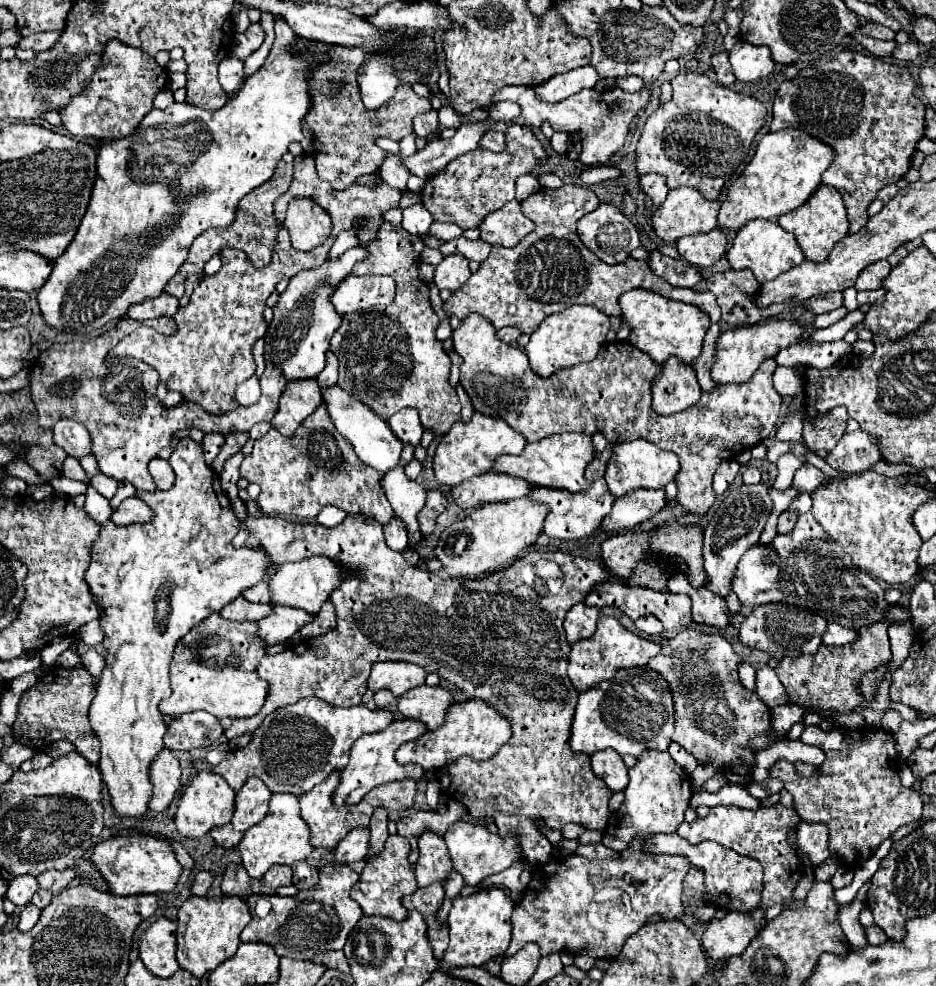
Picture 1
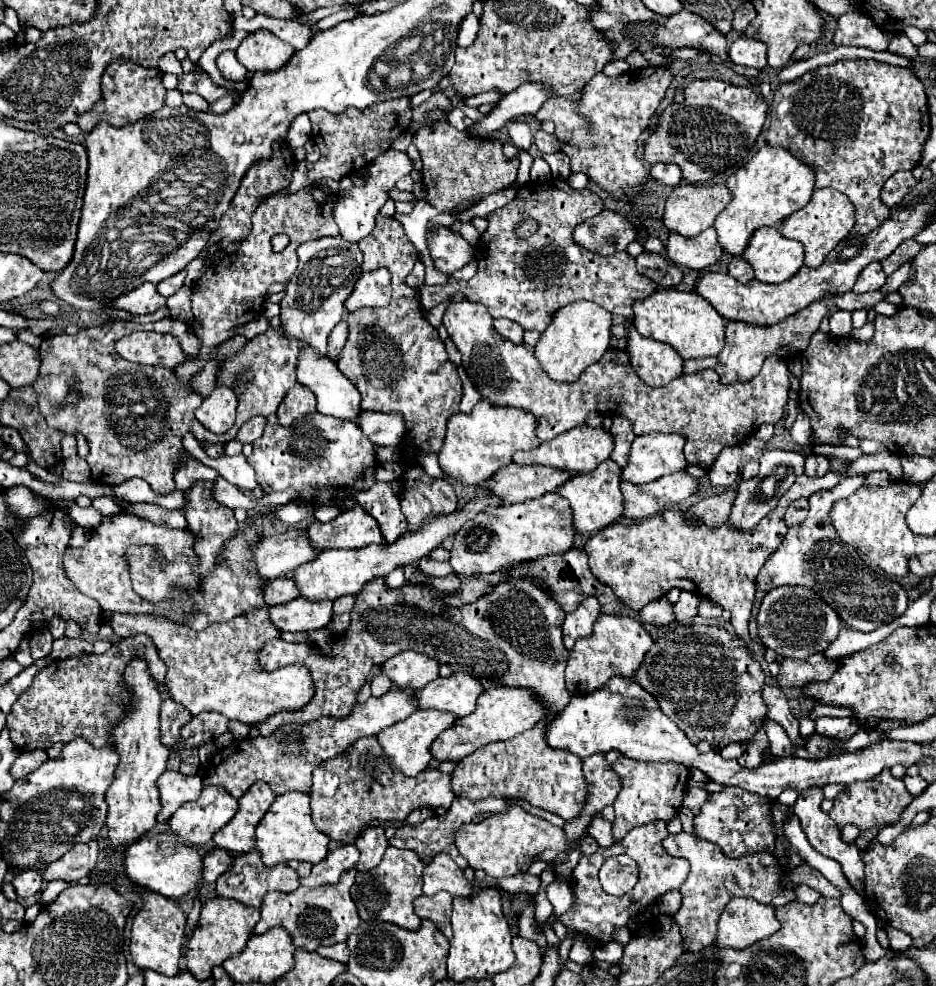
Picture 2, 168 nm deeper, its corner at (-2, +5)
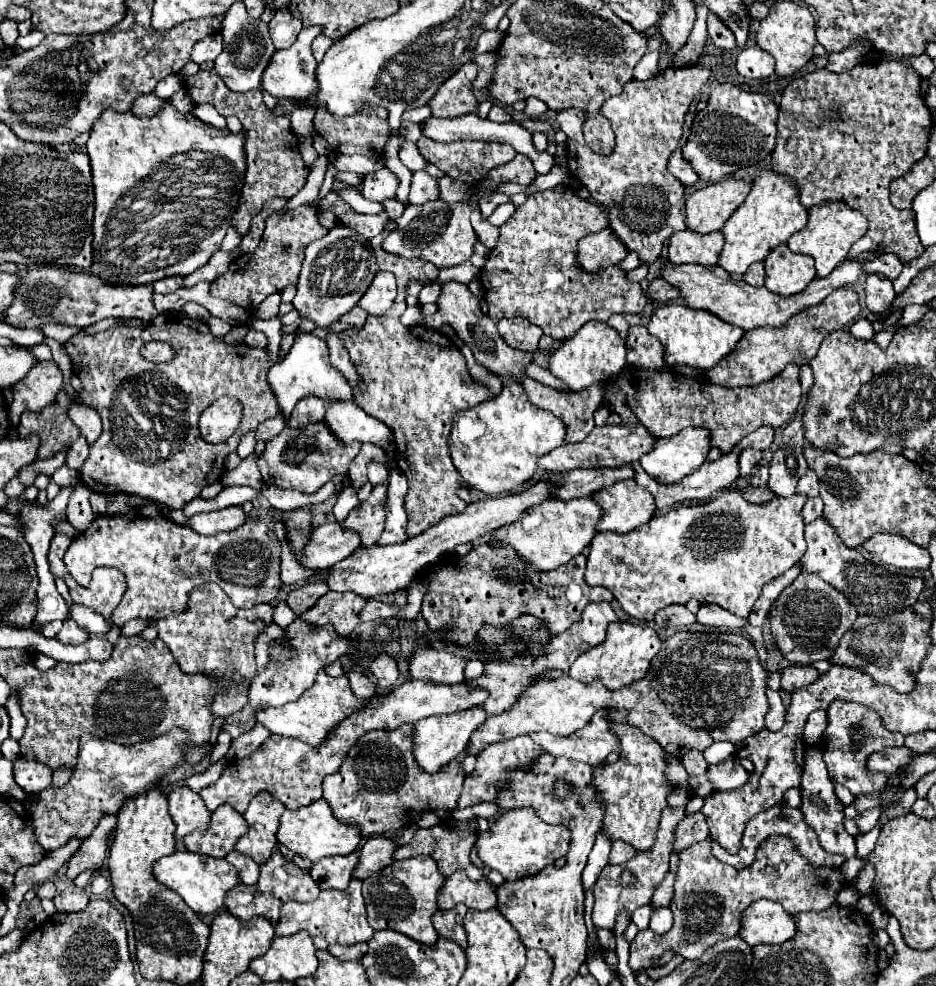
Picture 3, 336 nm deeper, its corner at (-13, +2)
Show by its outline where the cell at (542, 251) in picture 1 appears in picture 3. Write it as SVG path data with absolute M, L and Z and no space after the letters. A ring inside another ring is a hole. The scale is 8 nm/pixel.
M559 184L557 188L551 188L551 190L545 190L545 192L537 192L537 194L533 194L533 196L527 196L527 202L525 202L523 206L519 206L519 208L515 210L515 214L499 228L499 230L501 230L499 242L497 242L497 246L491 250L489 260L487 260L487 264L483 266L483 270L481 270L481 282L483 282L483 286L485 286L485 300L489 302L489 316L495 318L495 320L513 318L513 316L527 318L529 322L537 324L547 336L551 336L553 340L561 342L561 340L567 340L567 338L575 336L575 332L577 332L585 322L589 322L589 320L609 320L613 314L639 314L639 312L643 312L643 308L645 308L645 304L647 304L649 298L647 298L647 294L643 292L643 288L641 288L639 282L627 280L626 272L621 268L616 265L611 265L594 274L593 272L583 270L583 268L577 264L577 242L579 242L583 236L593 234L593 232L599 232L599 230L605 228L605 226L607 226L607 210L605 210L603 206L591 202L591 200L579 198L569 186Z

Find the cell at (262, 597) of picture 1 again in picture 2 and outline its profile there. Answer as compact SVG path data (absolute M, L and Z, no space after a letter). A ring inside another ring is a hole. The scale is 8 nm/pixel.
M278 577L266 581L264 585L264 599L268 605L282 605L296 597L300 597L300 591L296 589L296 581L292 581L292 577Z

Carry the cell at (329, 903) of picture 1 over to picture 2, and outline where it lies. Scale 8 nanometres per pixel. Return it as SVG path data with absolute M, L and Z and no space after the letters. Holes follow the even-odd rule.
M348 869L336 885L322 885L322 887L316 887L316 889L298 887L292 893L270 891L264 897L264 903L262 903L262 909L260 909L262 919L254 929L256 935L262 935L268 929L280 925L292 935L296 947L304 947L308 951L316 951L320 945L334 945L334 943L346 941L348 935L360 925L356 905L350 897L350 887L354 885L356 873L358 873L356 869Z

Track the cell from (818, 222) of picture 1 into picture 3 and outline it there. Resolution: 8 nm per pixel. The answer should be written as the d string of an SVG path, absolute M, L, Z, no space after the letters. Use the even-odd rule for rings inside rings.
M831 200L831 202L825 202L821 206L809 208L809 222L807 222L807 226L801 232L795 232L789 238L787 246L793 252L813 256L815 268L817 268L817 276L823 278L829 272L833 272L833 268L837 264L841 264L843 258L847 258L847 252L849 252L851 244L855 240L859 240L859 236L863 236L863 232L867 232L867 218L859 210L849 208L845 202Z

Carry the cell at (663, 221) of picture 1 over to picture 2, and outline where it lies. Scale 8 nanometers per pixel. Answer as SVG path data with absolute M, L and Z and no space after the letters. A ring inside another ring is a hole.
M682 183L678 187L672 189L670 197L666 199L666 211L664 211L664 225L670 229L670 231L676 231L684 237L694 237L698 235L700 231L708 229L714 225L714 219L716 215L732 201L732 193L728 191L728 187L724 183L702 183L702 185L696 185L696 183Z

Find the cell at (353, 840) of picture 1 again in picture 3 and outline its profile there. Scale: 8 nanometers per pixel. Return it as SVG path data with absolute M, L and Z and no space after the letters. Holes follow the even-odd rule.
M359 852L347 856L323 858L313 864L311 878L319 884L321 890L345 890L357 864L359 864Z

